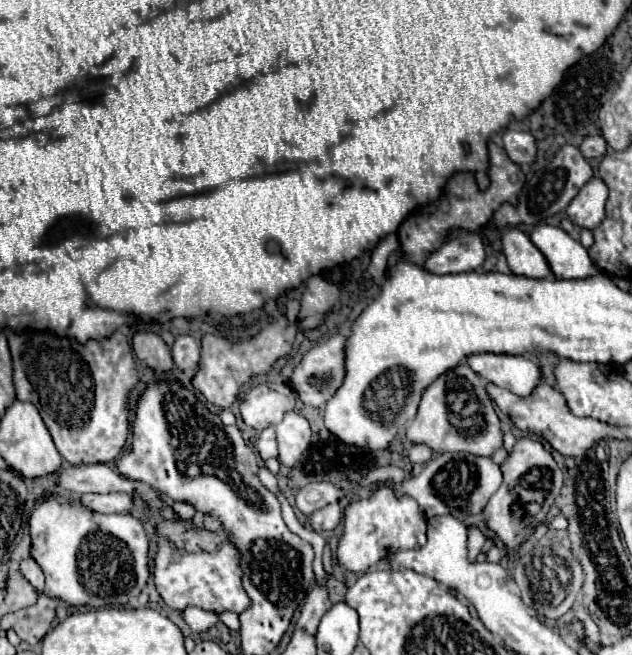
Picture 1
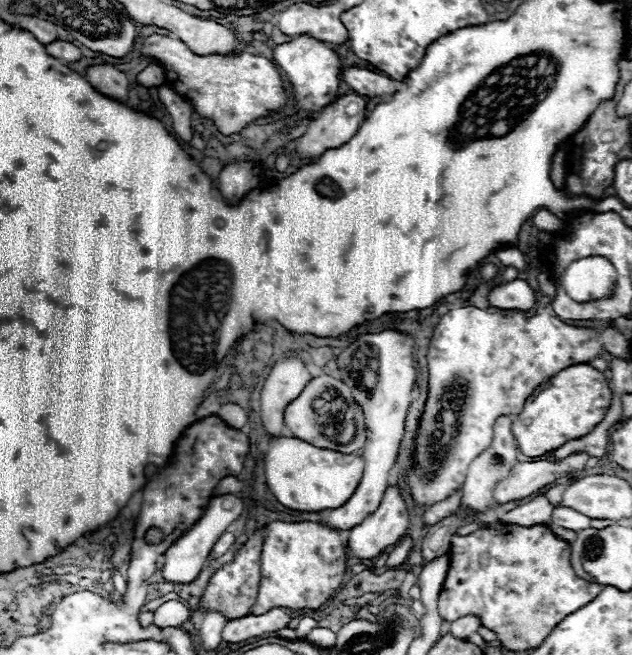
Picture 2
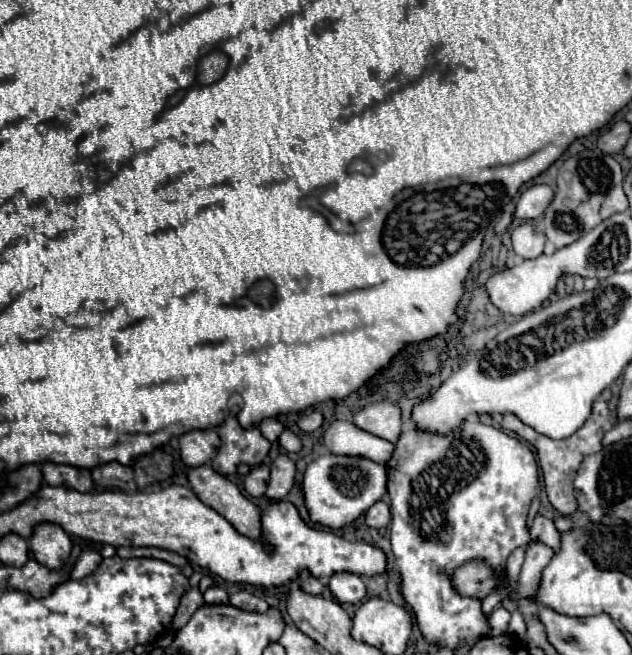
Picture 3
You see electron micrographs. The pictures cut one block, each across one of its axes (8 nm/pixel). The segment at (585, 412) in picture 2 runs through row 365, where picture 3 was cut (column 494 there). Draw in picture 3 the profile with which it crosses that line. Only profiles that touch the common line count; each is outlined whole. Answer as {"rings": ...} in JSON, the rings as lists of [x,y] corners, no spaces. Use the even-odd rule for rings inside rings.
{"rings":[[[468,562],[454,572],[452,582],[460,594],[484,598],[494,588],[500,588],[504,584],[504,578],[494,576],[494,572],[484,562]]]}

